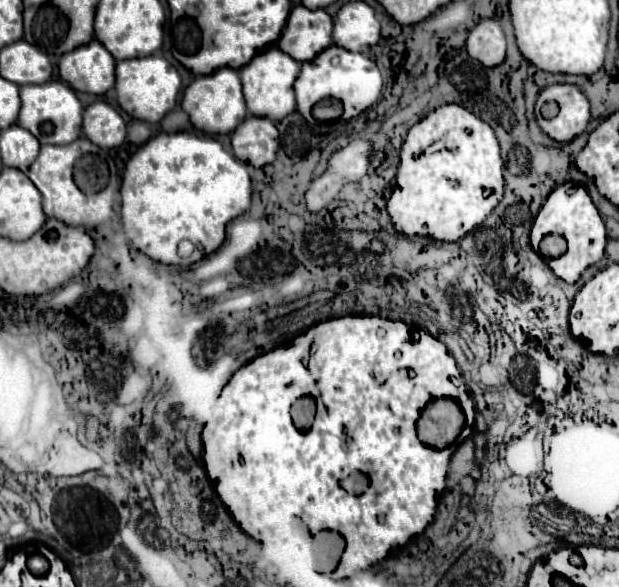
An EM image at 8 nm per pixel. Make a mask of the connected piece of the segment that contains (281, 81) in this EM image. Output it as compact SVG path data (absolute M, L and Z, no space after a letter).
M268 48L266 52L254 56L246 68L240 68L240 80L244 86L244 96L246 96L246 106L252 116L262 116L268 120L282 120L290 112L296 110L296 98L294 98L294 82L298 78L300 64L286 56L280 48Z

